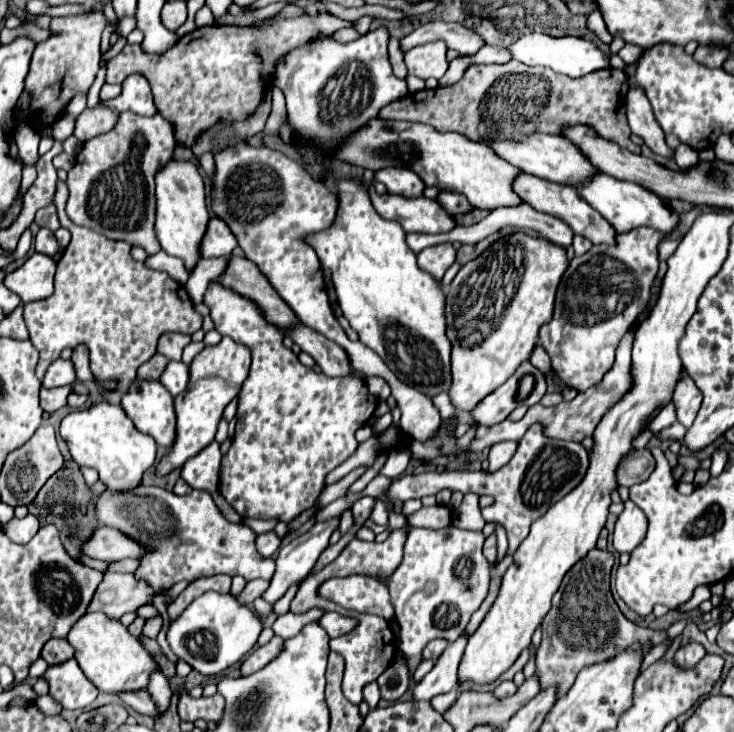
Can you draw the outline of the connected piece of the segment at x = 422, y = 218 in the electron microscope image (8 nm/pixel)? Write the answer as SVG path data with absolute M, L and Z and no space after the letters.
M374 182L368 191L375 210L387 220L399 222L407 234L445 234L457 226L457 220L451 214L447 214L435 200L425 196L405 198L393 194L379 195Z

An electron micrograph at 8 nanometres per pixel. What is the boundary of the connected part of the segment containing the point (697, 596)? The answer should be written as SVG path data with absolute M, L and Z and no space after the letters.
M700 585L698 586L693 593L693 598L691 598L686 603L680 605L677 608L677 611L680 613L686 613L693 609L698 608L698 606L705 600L709 600L711 598L711 592L708 585Z

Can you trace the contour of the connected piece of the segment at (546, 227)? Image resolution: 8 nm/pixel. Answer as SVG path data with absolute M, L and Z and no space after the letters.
M521 204L521 206L497 208L497 210L489 212L489 216L485 216L479 224L455 228L455 232L451 232L451 236L407 236L407 246L409 246L415 254L419 254L423 248L433 246L433 244L439 244L439 242L457 242L457 240L459 240L459 242L463 242L463 244L477 244L477 242L485 240L487 236L491 236L491 234L495 234L495 232L499 232L501 228L507 228L507 226L517 228L517 230L525 230L525 232L535 232L535 234L541 236L543 240L547 238L547 242L557 244L557 246L563 246L563 248L569 246L571 240L573 240L573 232L571 232L571 228L569 228L565 222L561 222L559 218L551 218L551 216L545 214L545 212L537 212L535 208L531 208L531 206L527 206L527 204Z

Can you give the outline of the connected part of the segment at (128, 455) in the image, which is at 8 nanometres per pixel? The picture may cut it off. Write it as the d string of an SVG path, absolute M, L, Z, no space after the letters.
M99 402L87 410L73 410L61 420L61 436L67 442L73 460L79 466L95 468L99 472L99 480L111 490L139 486L143 474L155 464L155 440L141 434L121 406Z

